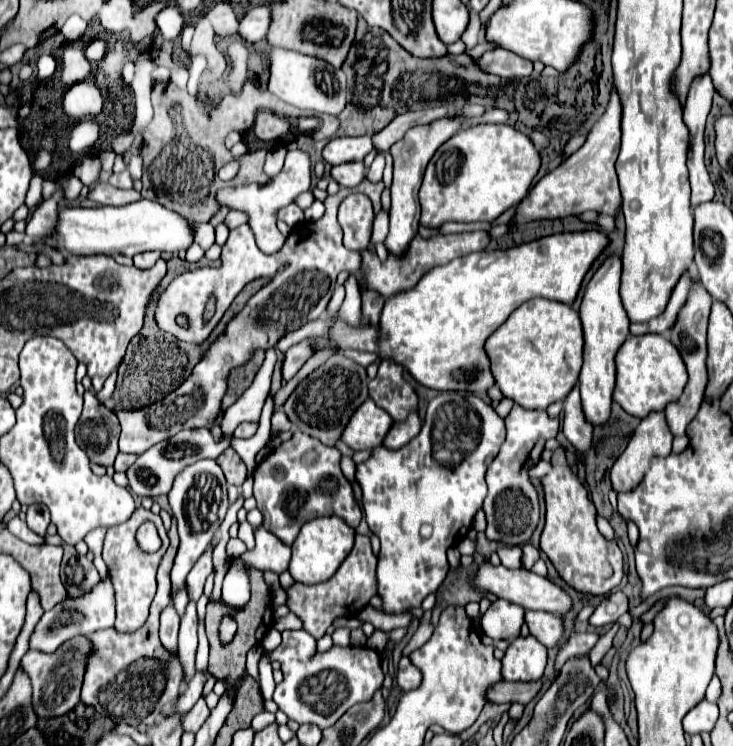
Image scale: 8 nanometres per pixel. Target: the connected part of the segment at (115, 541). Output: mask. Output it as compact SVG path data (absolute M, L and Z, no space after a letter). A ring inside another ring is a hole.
M137 507L129 521L125 521L121 525L115 525L115 527L109 527L101 555L103 555L103 561L107 563L107 569L109 569L109 575L111 575L111 581L113 581L113 589L115 589L115 611L117 611L115 629L117 631L131 633L131 631L139 629L147 621L149 605L151 605L151 601L155 597L155 589L157 589L155 573L157 573L159 561L161 561L161 557L163 557L167 547L169 547L169 537L167 537L167 531L165 531L163 523L161 523L161 517L151 513L151 511L147 511L147 509L143 509L143 507ZM143 521L153 521L157 531L159 531L159 537L163 541L161 549L155 551L155 553L143 553L137 547L135 531L139 529L139 525Z

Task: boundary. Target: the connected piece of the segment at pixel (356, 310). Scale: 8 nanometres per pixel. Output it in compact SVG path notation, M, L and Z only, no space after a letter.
M349 275L349 279L347 279L347 295L345 295L345 301L337 315L341 319L345 319L349 325L365 325L363 315L361 315L361 295L359 295L355 275Z

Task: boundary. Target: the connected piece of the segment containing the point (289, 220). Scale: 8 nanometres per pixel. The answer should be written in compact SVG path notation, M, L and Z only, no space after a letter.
M291 203L289 207L285 207L285 209L279 211L279 219L283 219L291 227L297 227L303 221L303 209L299 205Z

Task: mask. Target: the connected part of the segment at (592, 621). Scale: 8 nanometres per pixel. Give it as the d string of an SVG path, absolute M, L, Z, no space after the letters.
M617 589L599 603L599 607L589 617L589 625L603 627L607 623L615 623L625 611L627 611L627 597L623 591Z

